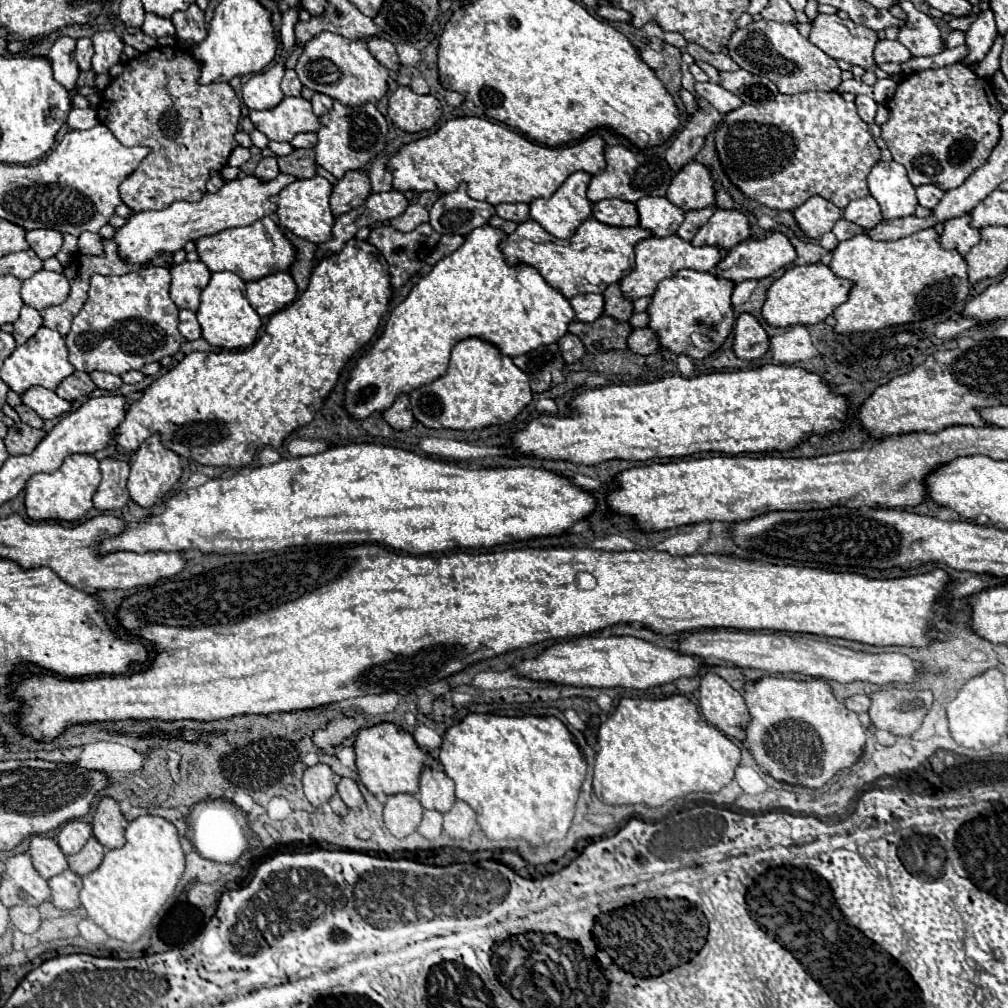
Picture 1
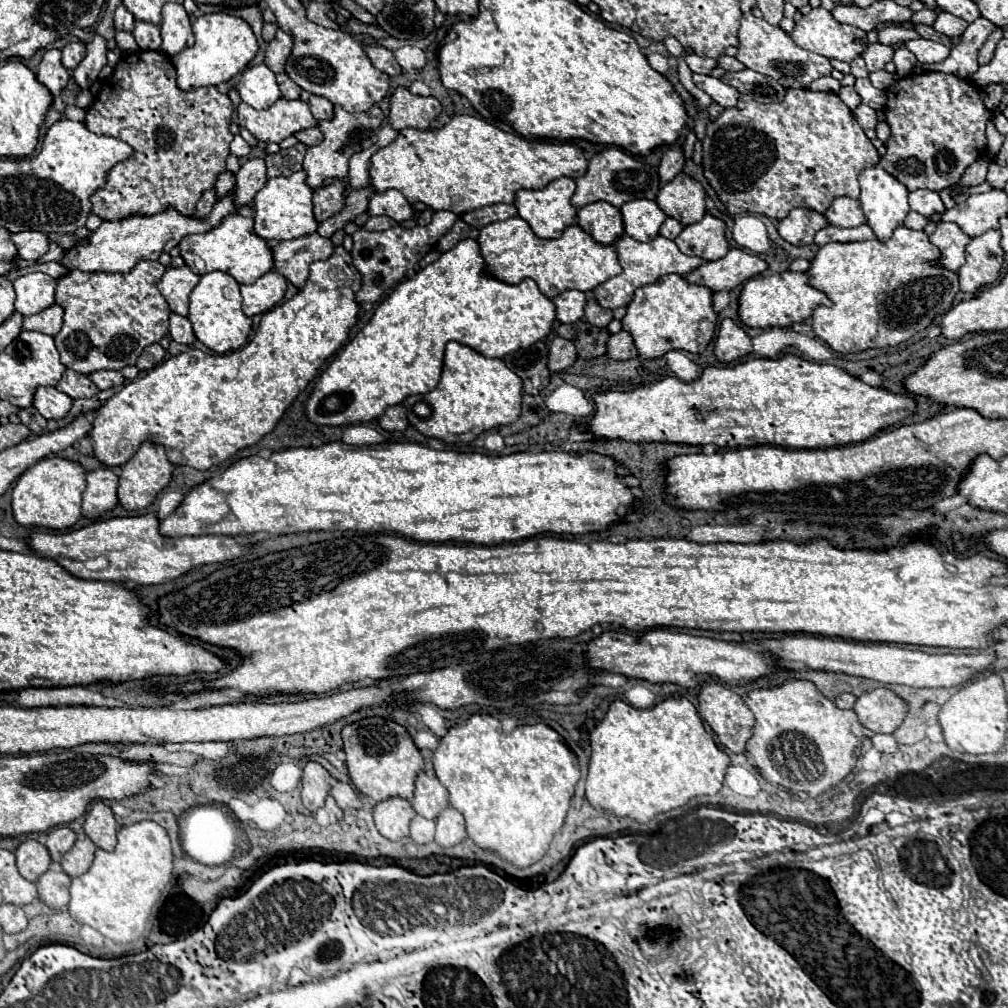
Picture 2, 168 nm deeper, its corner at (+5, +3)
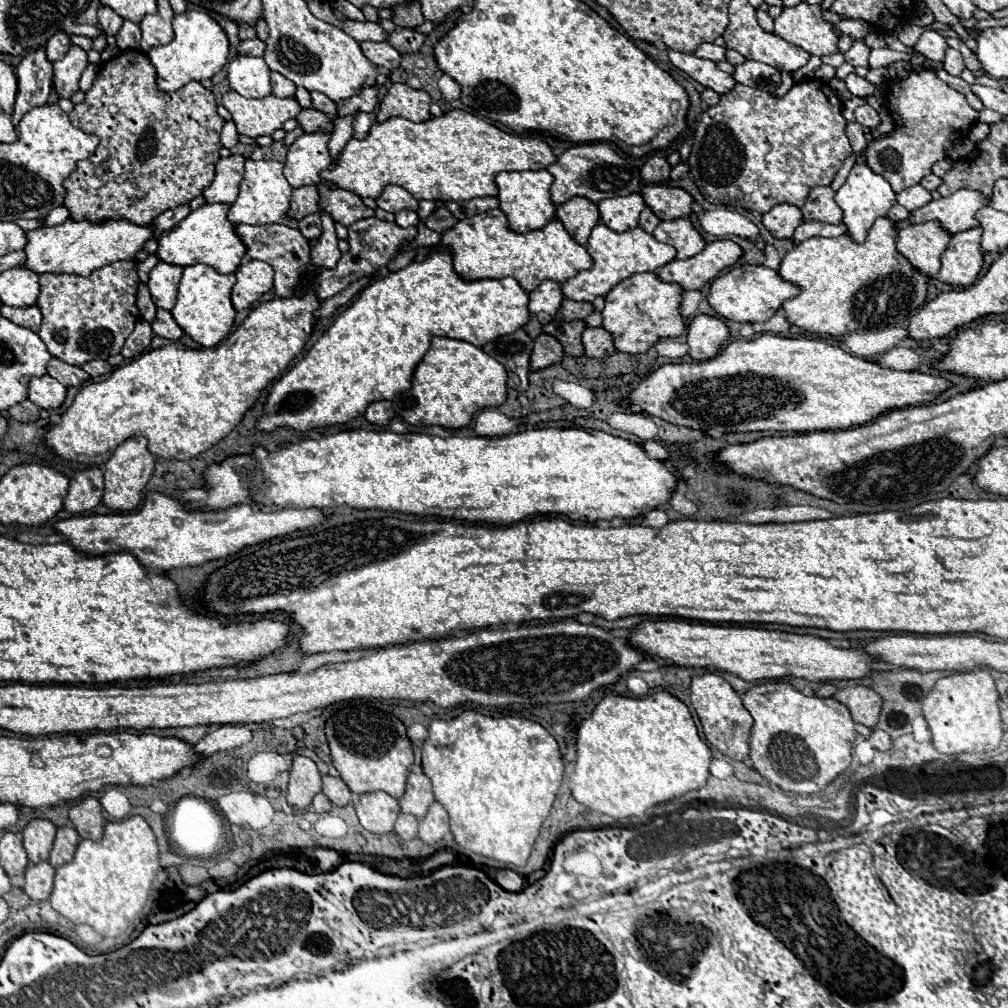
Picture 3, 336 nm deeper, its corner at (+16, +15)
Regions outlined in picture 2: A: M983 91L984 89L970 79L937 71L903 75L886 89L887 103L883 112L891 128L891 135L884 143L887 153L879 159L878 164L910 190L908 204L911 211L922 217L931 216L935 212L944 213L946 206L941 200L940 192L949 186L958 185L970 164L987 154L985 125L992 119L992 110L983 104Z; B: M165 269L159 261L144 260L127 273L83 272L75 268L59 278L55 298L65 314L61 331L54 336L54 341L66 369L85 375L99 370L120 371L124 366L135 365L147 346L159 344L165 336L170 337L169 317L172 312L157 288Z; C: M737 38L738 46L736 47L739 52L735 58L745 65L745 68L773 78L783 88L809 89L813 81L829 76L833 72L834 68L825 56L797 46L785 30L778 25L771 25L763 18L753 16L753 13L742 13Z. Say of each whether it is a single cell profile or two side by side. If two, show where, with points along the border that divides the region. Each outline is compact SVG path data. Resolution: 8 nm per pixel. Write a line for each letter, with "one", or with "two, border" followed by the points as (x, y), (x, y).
A: two, border (910, 191), (925, 188), (933, 189), (939, 193)
B: one
C: one

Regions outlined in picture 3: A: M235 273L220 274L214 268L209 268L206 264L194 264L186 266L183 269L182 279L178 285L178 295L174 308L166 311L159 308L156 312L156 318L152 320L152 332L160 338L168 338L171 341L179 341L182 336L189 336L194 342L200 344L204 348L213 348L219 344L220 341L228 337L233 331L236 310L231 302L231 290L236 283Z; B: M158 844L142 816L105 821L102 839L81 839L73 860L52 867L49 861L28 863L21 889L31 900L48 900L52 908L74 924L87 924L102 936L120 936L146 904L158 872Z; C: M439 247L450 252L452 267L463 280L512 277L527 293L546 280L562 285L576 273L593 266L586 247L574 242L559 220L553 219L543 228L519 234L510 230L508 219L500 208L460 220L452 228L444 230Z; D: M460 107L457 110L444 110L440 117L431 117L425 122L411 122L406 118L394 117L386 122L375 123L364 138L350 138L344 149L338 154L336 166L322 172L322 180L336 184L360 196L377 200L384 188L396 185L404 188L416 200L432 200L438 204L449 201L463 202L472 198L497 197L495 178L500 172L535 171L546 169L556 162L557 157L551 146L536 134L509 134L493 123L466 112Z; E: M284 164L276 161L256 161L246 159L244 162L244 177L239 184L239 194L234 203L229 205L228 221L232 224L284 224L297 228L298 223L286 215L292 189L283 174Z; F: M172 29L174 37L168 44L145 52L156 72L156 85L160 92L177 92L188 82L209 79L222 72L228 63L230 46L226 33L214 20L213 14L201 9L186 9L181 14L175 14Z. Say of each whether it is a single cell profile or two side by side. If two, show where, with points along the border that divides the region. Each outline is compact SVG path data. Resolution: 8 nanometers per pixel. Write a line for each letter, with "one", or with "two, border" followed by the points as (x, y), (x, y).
A: two, border (169, 311), (175, 323), (184, 335)
B: two, border (55, 867), (52, 889), (49, 896)
C: one
D: one
E: one
F: one

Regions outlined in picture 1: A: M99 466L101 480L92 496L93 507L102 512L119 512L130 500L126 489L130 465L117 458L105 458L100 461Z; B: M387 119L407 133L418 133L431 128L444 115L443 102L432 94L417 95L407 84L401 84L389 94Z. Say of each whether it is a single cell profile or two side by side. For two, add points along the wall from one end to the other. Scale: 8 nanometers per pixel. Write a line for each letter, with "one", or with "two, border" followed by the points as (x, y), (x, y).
A: one
B: one

